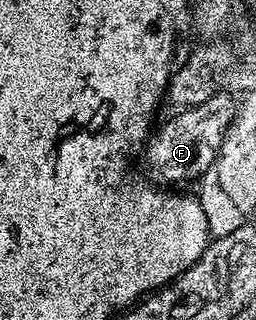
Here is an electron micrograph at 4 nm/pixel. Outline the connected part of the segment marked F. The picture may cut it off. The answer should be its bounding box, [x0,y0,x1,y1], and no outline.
[144,93,236,185]

